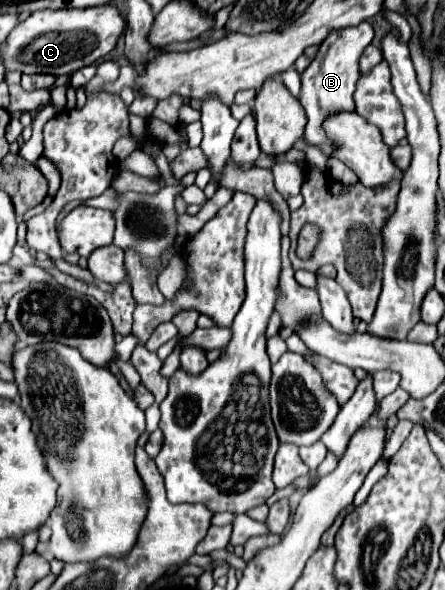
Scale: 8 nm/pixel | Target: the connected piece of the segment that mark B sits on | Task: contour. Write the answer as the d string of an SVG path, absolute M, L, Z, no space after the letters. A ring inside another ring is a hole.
M360 22L358 26L348 26L344 30L336 30L320 44L316 58L302 72L302 92L300 92L298 100L308 116L304 142L310 146L318 146L326 154L326 158L332 156L334 144L326 138L322 124L328 116L332 116L336 112L344 112L344 110L352 112L356 108L352 94L354 94L356 82L360 78L358 60L360 60L360 54L364 52L364 48L372 42L372 38L374 38L374 30L368 22Z

